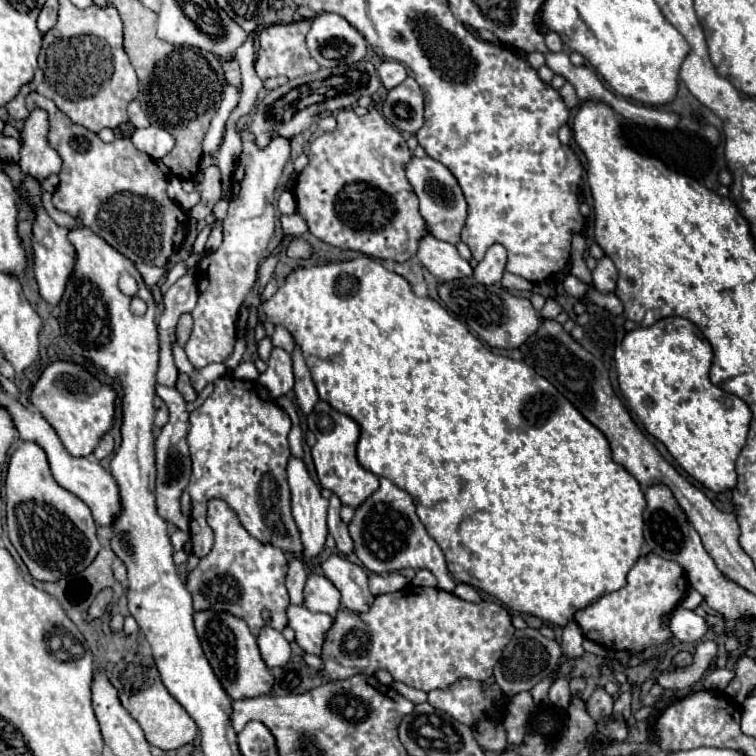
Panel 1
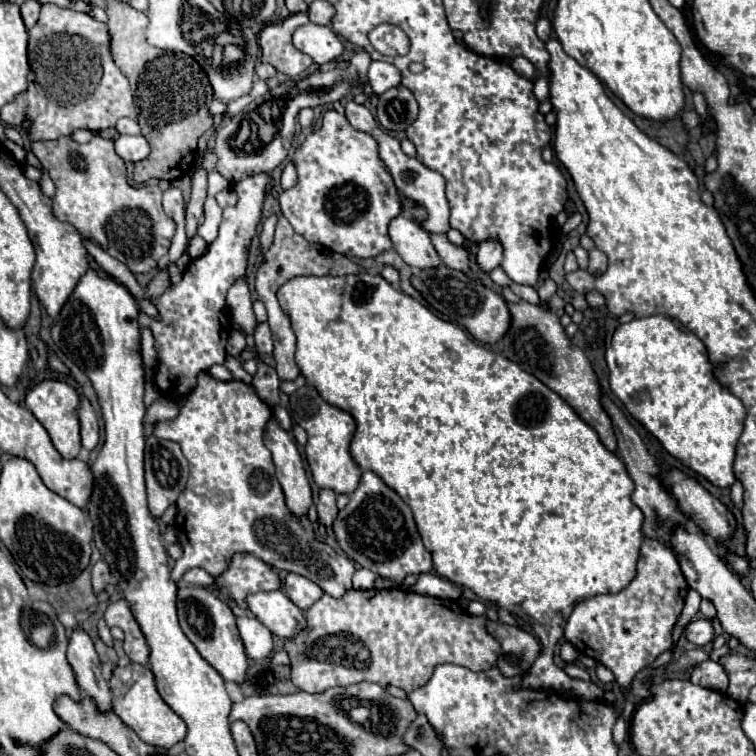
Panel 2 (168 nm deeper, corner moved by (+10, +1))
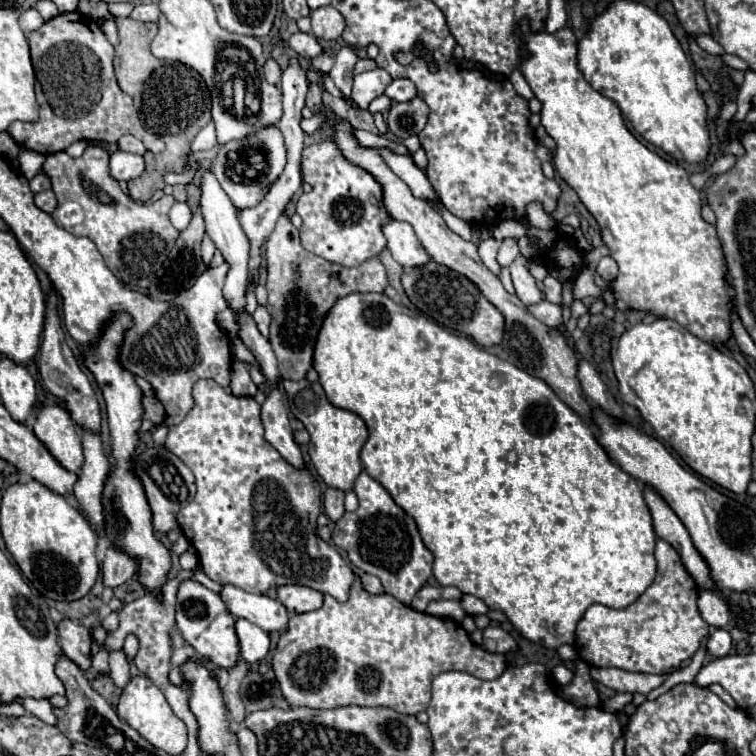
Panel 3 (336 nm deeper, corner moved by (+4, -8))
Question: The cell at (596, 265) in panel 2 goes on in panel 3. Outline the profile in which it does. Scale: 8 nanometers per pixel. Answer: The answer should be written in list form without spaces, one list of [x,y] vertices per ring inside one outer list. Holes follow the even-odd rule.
[[[603,257],[597,265],[597,273],[607,279],[607,281],[613,281],[617,277],[617,263],[613,257]]]

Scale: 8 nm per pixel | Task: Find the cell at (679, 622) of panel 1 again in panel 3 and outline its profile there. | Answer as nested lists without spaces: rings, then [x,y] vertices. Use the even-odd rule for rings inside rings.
[[[715,629],[707,639],[707,651],[715,657],[725,657],[731,651],[731,647],[733,647],[733,639],[725,629]]]

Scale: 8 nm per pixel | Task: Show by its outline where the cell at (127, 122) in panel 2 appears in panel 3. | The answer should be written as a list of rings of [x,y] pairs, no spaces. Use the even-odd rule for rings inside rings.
[[[123,135],[119,141],[119,149],[121,151],[127,151],[127,153],[137,153],[137,155],[143,155],[145,153],[145,147],[139,139],[135,139],[133,135]]]

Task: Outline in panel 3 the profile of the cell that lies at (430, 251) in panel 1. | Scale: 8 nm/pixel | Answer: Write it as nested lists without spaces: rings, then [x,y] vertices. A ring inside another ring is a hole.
[[[389,219],[387,223],[383,223],[381,231],[383,231],[385,239],[387,239],[389,253],[403,267],[425,265],[429,261],[429,255],[425,253],[423,245],[419,243],[419,239],[417,239],[417,235],[415,235],[415,231],[411,229],[409,223]]]

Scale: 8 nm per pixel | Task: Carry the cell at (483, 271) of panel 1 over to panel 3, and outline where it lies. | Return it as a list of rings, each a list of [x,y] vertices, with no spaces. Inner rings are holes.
[[[507,237],[503,239],[501,247],[499,247],[499,255],[497,255],[497,261],[499,265],[511,265],[517,257],[519,257],[519,245],[517,245],[517,239],[515,237]]]

